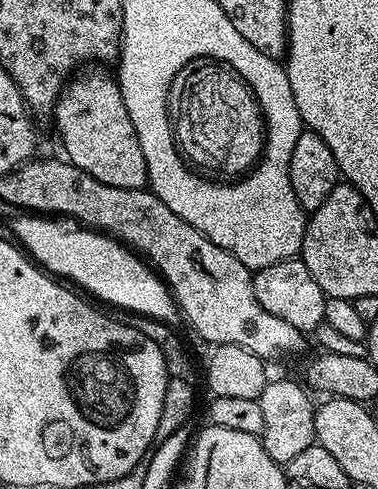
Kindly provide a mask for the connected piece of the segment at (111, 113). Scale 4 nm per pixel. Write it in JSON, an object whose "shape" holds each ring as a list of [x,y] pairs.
{"shape":[[[86,68],[71,77],[63,85],[62,95],[54,106],[52,121],[58,125],[58,134],[66,149],[65,157],[76,168],[88,172],[88,176],[96,176],[100,184],[143,189],[148,168],[144,164],[144,152],[140,152],[140,140],[136,140],[136,128],[132,128],[117,81],[98,70],[101,69]]]}

